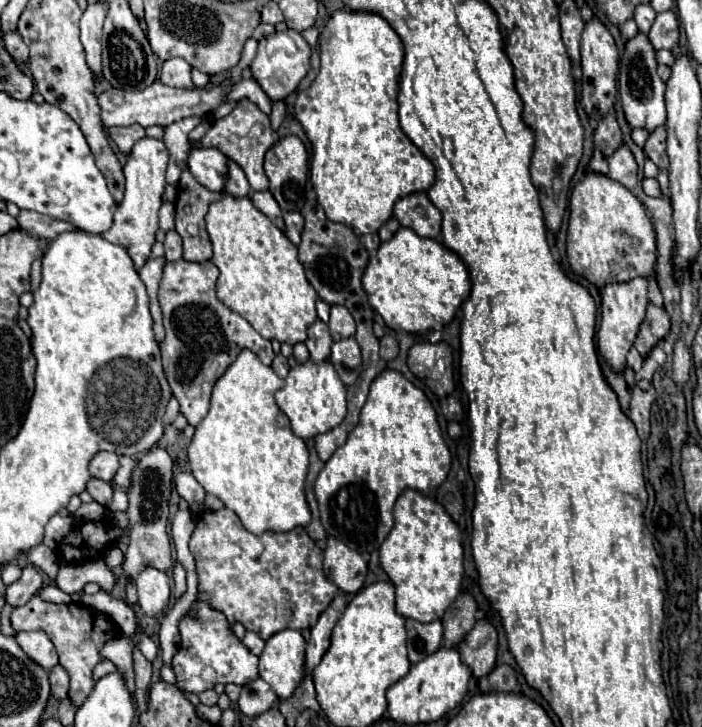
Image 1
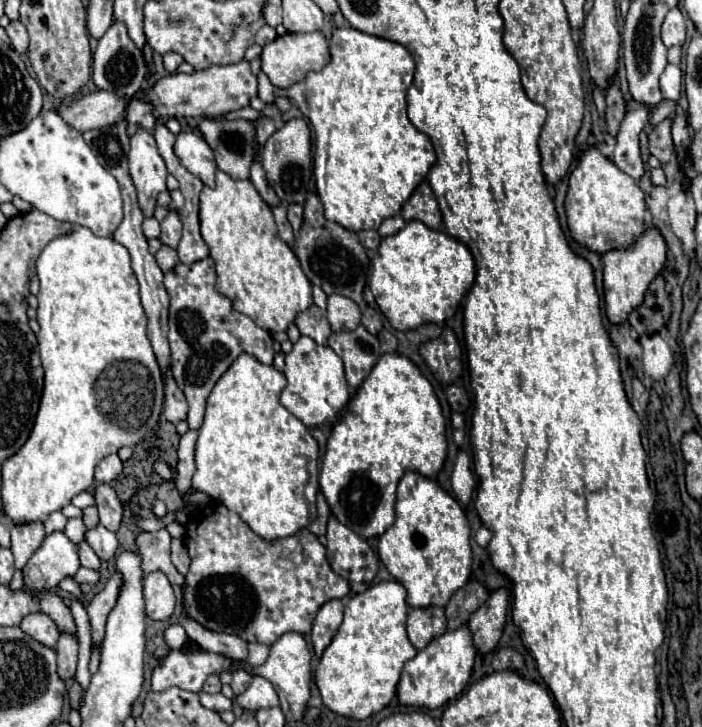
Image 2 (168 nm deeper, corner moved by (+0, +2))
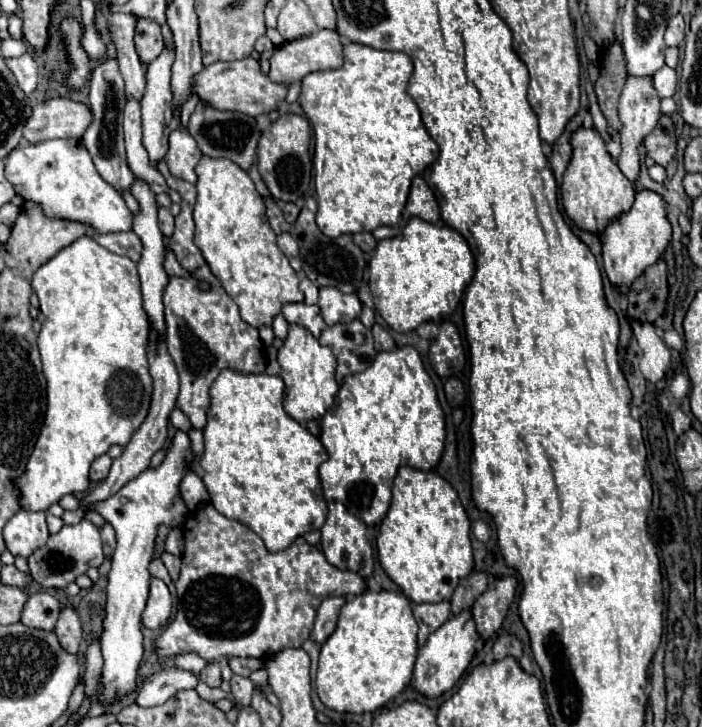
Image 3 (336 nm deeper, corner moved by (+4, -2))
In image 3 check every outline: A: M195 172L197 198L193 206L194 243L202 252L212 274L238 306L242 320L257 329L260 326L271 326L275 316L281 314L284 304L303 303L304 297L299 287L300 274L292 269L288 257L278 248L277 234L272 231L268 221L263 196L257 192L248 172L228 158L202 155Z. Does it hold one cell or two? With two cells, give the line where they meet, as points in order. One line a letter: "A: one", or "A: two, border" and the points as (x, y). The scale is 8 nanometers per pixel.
A: one

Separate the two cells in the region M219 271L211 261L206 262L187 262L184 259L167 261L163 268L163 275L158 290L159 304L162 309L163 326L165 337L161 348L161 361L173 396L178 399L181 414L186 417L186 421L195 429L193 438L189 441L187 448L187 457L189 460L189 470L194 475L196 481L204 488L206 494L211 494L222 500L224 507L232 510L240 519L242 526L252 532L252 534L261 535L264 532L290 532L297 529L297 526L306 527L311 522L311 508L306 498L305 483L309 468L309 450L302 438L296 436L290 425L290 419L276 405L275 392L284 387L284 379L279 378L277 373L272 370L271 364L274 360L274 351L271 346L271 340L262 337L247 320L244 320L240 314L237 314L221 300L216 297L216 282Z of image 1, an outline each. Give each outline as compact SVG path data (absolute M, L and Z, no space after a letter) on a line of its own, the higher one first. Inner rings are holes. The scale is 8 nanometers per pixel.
M184 259L167 261L163 268L163 275L158 290L159 304L162 309L165 337L161 348L161 361L173 396L178 399L181 414L186 417L190 426L196 426L202 422L208 414L211 406L211 392L217 380L234 363L242 350L248 349L254 352L258 359L266 366L271 366L274 360L274 351L271 340L262 337L247 320L237 314L216 297L216 282L219 271L211 261L187 262Z
M248 349L242 350L242 352L238 354L236 360L234 360L234 363L228 367L222 377L214 384L211 392L211 406L208 414L206 414L202 422L196 426L195 434L189 441L189 448L187 448L189 470L191 471L191 474L194 475L194 478L196 478L196 481L200 483L200 486L204 488L206 494L211 494L220 498L222 503L224 503L224 507L232 510L232 512L238 516L242 526L256 535L264 534L264 532L267 531L278 533L290 532L290 530L297 529L297 526L306 527L311 522L312 518L311 508L309 508L305 493L305 483L309 468L309 450L306 441L294 434L288 416L286 416L286 414L284 414L284 412L276 405L275 392L277 392L278 389L283 388L284 384L284 379L279 378L277 373L272 370L271 366L263 364L254 352Z

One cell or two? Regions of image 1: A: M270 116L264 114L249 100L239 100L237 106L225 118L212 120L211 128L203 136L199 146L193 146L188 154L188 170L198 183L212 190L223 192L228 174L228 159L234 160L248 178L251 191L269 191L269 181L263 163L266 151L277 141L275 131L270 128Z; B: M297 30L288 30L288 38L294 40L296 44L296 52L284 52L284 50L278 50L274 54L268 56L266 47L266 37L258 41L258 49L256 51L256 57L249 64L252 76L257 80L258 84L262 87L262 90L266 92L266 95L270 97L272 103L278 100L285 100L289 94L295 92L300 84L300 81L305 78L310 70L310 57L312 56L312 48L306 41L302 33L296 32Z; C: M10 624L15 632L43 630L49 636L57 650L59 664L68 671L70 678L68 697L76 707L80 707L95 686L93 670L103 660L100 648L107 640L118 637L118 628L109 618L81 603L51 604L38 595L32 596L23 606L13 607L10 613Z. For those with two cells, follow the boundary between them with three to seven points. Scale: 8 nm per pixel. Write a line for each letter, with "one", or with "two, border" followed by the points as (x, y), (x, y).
A: two, border (199, 146), (216, 147), (228, 158)
B: one
C: one

